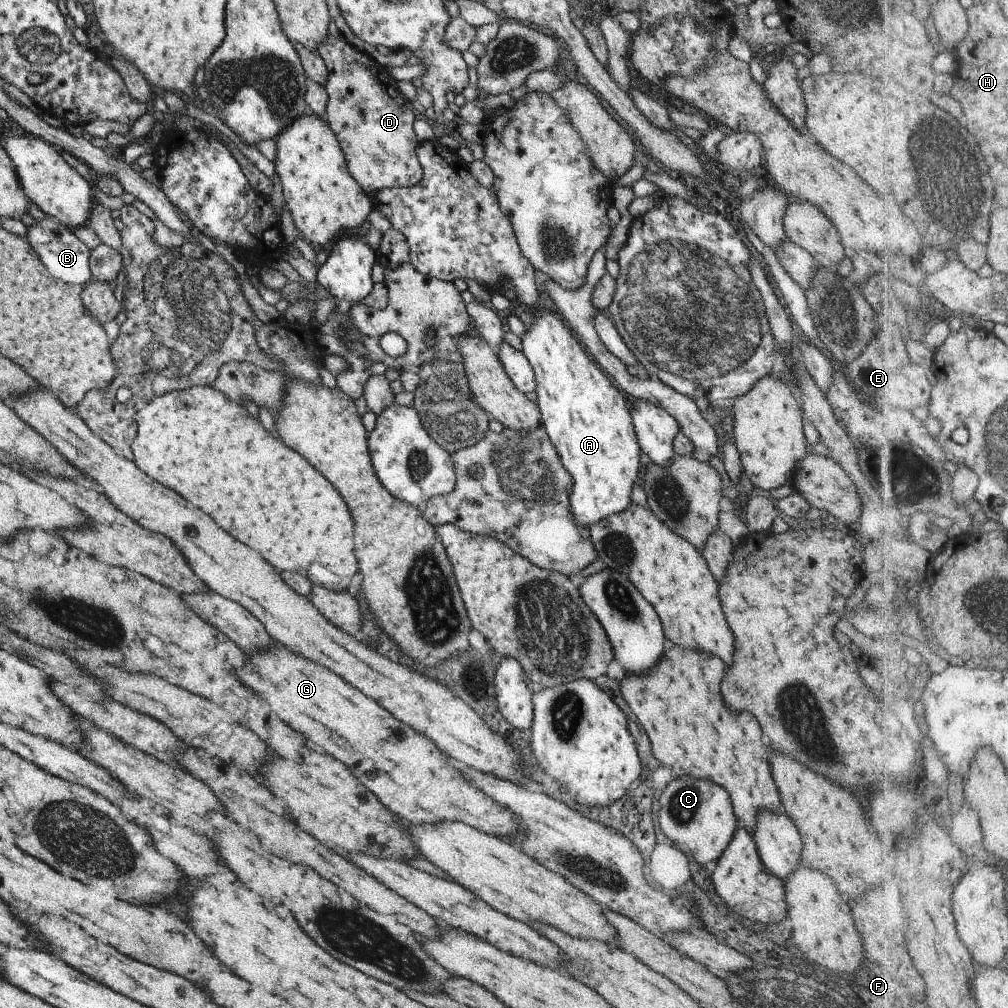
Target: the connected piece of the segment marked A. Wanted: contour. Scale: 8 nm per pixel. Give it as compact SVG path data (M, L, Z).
M539 307L533 308L533 323L525 329L520 338L520 351L534 372L539 424L544 426L547 438L553 443L563 468L570 474L572 480L568 494L571 514L578 525L585 525L588 528L600 518L621 512L631 504L629 499L631 486L639 478L640 448L631 422L628 397L613 387L609 378L597 368L598 364L585 353L561 316L558 316L551 307L545 307L548 311L543 312L538 310Z

